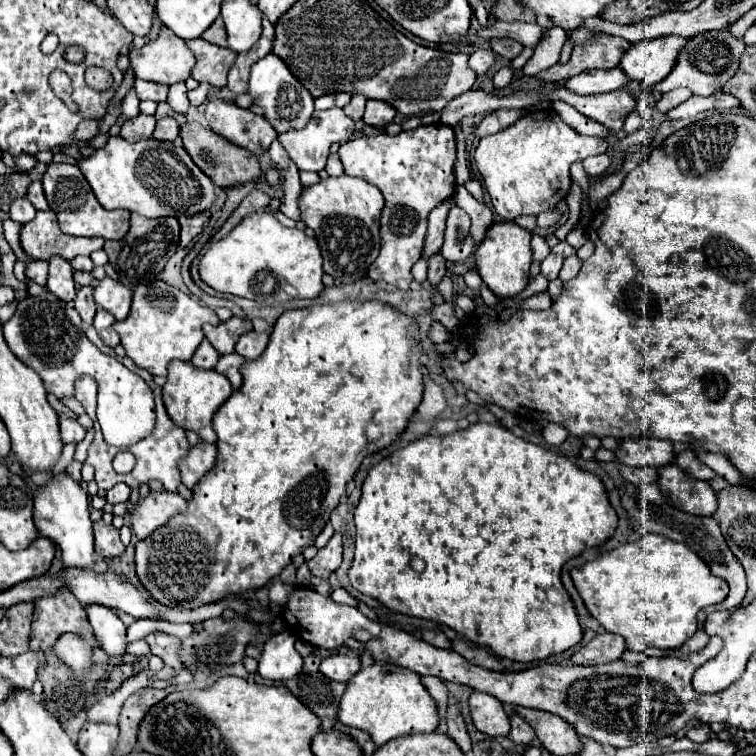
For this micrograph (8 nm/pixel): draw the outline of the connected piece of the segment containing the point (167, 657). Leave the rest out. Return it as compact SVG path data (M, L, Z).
M154 631L154 633L148 633L144 639L150 645L152 655L158 655L164 661L164 665L172 669L182 669L182 661L178 657L178 649L180 649L178 637L162 633L162 631Z

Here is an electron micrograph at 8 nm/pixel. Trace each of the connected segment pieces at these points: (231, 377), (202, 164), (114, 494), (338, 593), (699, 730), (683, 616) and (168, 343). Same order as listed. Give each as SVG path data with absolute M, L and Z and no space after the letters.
M230 353L230 355L222 355L218 365L216 365L216 371L222 373L224 377L228 377L228 381L232 383L232 389L236 391L240 385L242 385L242 375L240 375L240 367L244 363L244 357L238 355L238 353Z
M188 121L182 125L180 137L184 141L184 149L190 153L192 161L206 173L214 185L218 187L234 187L234 185L244 185L248 181L256 181L262 173L260 169L260 157L254 157L254 153L226 141L224 137L216 135L212 129L202 127L198 121Z
M126 483L114 485L114 487L108 491L108 495L106 495L106 501L108 501L110 505L124 503L124 501L128 501L128 499L130 499L130 487L128 487Z
M342 587L332 589L328 597L330 597L334 603L340 603L340 605L352 605L352 607L356 607L356 605L358 605L358 601L356 601L354 597L350 597L350 595L346 593L346 589L342 589Z
M696 725L694 729L690 729L686 733L686 737L696 741L696 743L704 743L704 741L710 739L710 725Z
M646 533L640 541L620 545L572 569L570 575L590 615L606 631L622 635L626 649L638 653L644 653L646 647L680 647L698 629L696 613L702 607L724 601L728 593L728 583L714 577L706 561L692 549L654 533Z
M152 281L136 287L130 315L124 321L116 321L114 329L120 335L120 343L124 345L126 355L140 369L146 369L152 375L166 375L166 367L172 359L192 359L194 351L204 339L204 323L218 325L220 319L212 309L202 307L190 295L174 289L164 281Z

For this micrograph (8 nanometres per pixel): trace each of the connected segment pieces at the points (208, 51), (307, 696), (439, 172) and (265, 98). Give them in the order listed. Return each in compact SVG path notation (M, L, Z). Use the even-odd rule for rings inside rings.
M192 39L188 41L188 47L196 55L192 77L198 83L206 81L212 87L224 87L230 65L234 65L238 53L234 53L228 47L218 47L214 43L208 43L204 39Z
M320 671L316 673L298 673L294 679L282 681L278 685L288 687L308 709L312 709L320 721L324 731L332 731L338 721L338 701L346 689L346 683L330 681Z
M420 125L418 129L402 131L398 135L362 135L350 139L348 143L342 143L338 153L344 165L344 173L360 175L368 183L380 185L380 191L386 199L380 215L382 247L378 259L368 269L368 277L372 281L384 281L398 289L410 289L410 269L422 253L428 213L442 201L452 199L456 193L456 141L452 127Z
M268 53L266 57L258 59L252 65L252 75L250 75L248 89L250 89L250 95L254 97L254 103L264 109L264 117L272 123L272 127L278 133L286 133L286 131L292 131L292 129L302 129L312 117L312 111L314 111L312 95L290 73L286 63L274 53Z

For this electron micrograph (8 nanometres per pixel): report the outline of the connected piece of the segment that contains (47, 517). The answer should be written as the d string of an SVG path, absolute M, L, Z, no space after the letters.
M68 471L52 473L52 481L36 491L34 523L44 537L56 541L56 545L62 549L64 567L88 569L94 565L96 551L94 551L92 521L90 521L90 509L88 509L88 493L80 483L76 483L68 475Z

